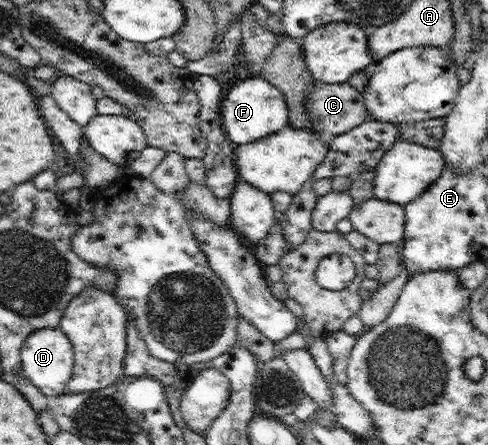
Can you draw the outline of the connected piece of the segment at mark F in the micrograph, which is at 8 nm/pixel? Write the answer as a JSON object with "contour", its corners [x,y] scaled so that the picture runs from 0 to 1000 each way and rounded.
{"contour":[[[500,166],[469,189],[455,220],[453,263],[465,310],[486,326],[561,301],[590,279],[592,247],[578,207],[535,171]]]}

